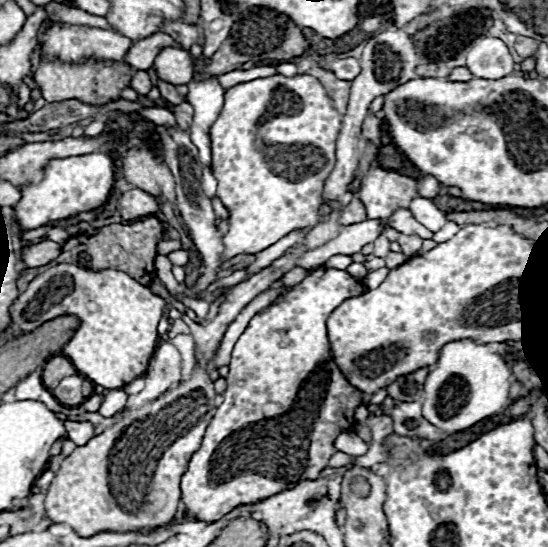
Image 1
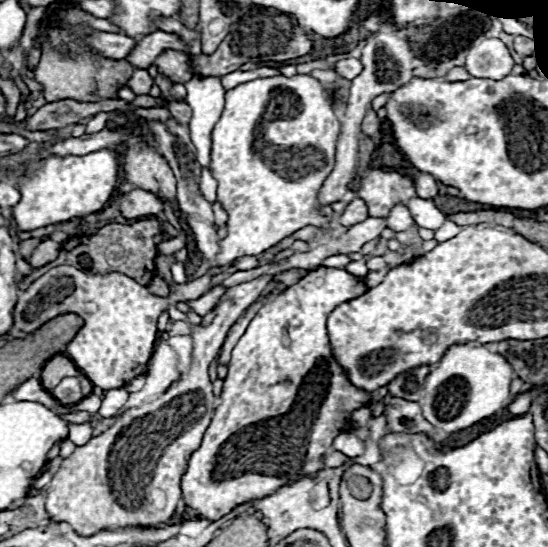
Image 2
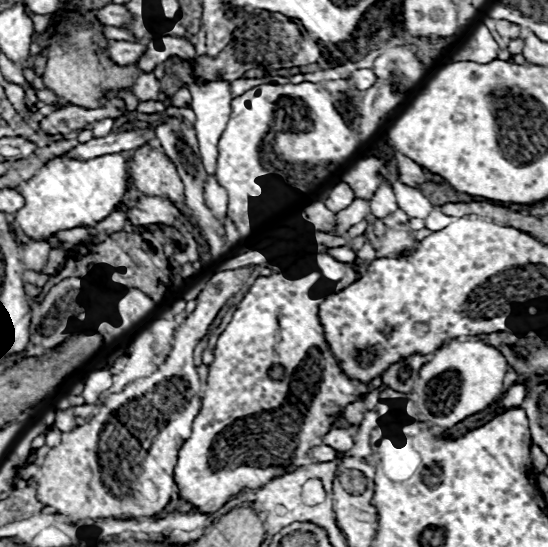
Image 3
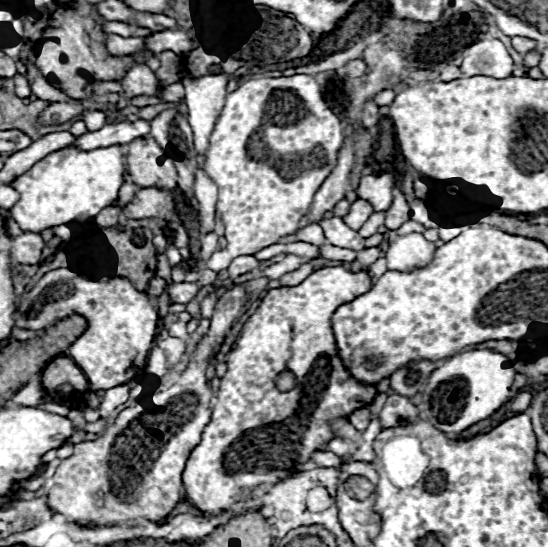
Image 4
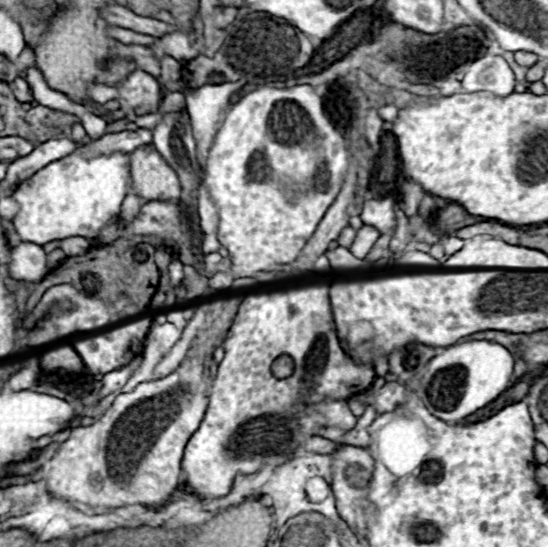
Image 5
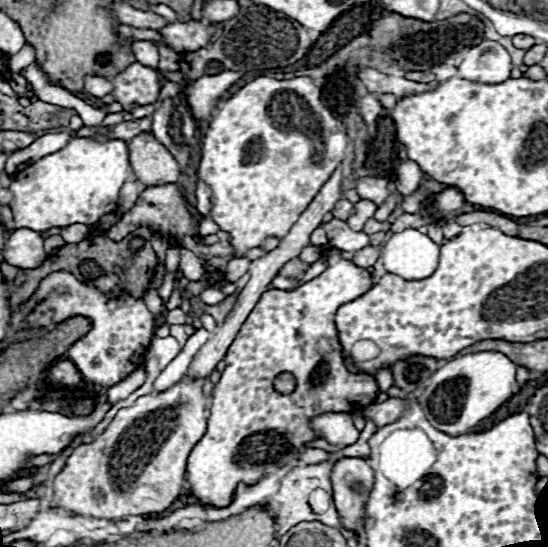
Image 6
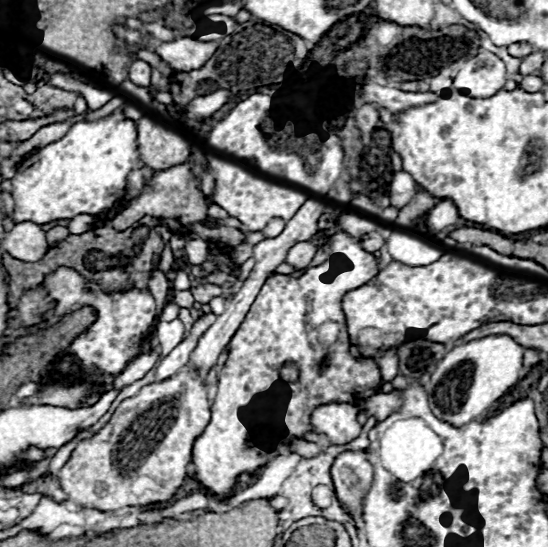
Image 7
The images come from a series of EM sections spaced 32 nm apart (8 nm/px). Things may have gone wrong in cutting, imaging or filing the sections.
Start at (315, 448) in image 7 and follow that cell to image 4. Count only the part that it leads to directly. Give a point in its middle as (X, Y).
(324, 459)

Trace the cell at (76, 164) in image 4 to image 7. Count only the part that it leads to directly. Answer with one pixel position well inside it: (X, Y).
(86, 172)

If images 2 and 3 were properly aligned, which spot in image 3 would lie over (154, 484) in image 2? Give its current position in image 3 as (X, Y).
(146, 476)

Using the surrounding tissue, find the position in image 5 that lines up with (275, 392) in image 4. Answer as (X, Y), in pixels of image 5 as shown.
(273, 378)

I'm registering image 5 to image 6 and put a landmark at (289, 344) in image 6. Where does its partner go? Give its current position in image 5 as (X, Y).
(286, 325)

